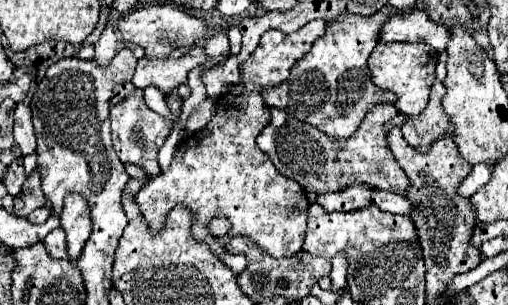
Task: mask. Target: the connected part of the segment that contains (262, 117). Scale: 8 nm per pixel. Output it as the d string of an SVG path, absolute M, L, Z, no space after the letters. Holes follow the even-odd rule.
M312 20L292 34L280 30L262 34L252 56L240 64L242 86L230 86L226 94L218 96L216 112L204 130L186 136L174 152L170 170L152 178L134 198L152 232L164 228L164 218L174 204L198 206L198 240L206 242L212 254L234 274L244 270L246 260L244 256L226 252L226 240L232 236L250 236L260 248L266 248L268 254L276 254L276 258L294 256L302 250L310 206L306 194L298 182L284 178L268 156L256 148L256 136L270 120L262 90L280 86L288 78L294 62L310 52L312 44L326 34L326 28L328 24L324 20ZM216 216L228 218L232 224L230 232L222 238L210 236L208 232L208 222Z

